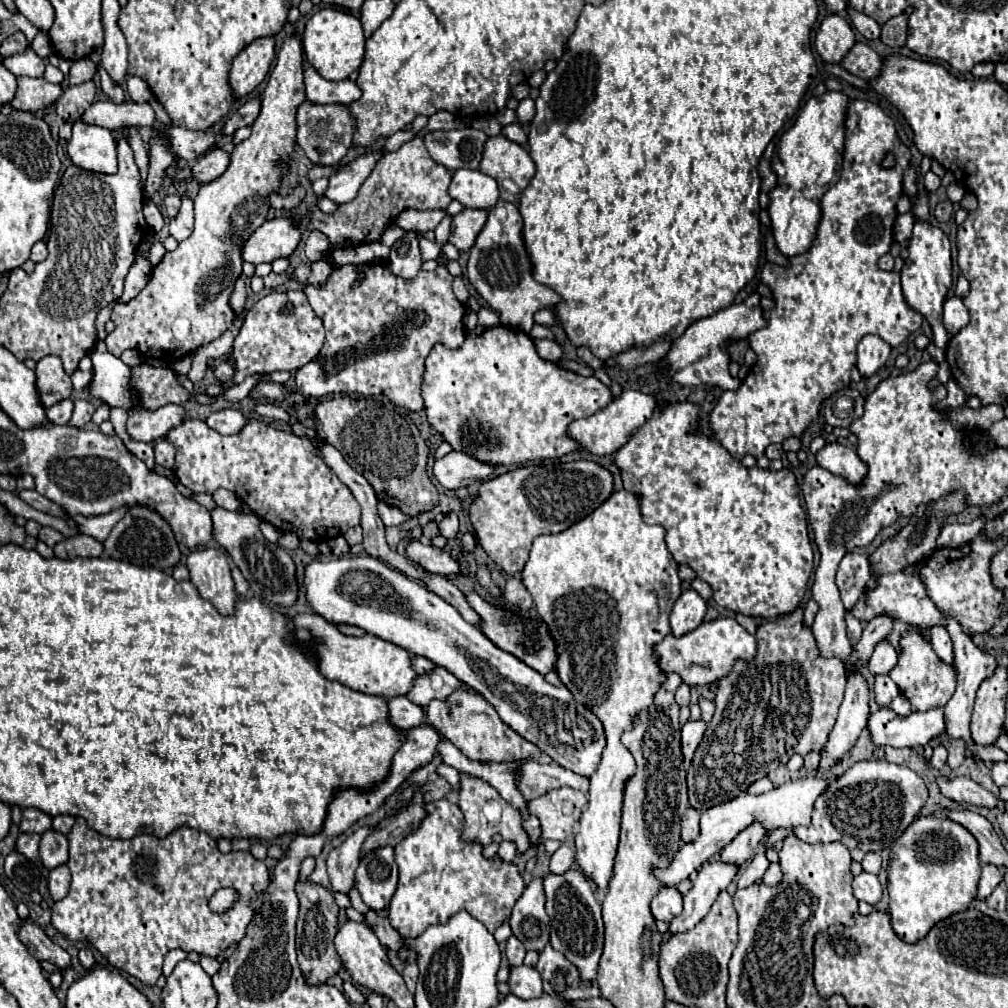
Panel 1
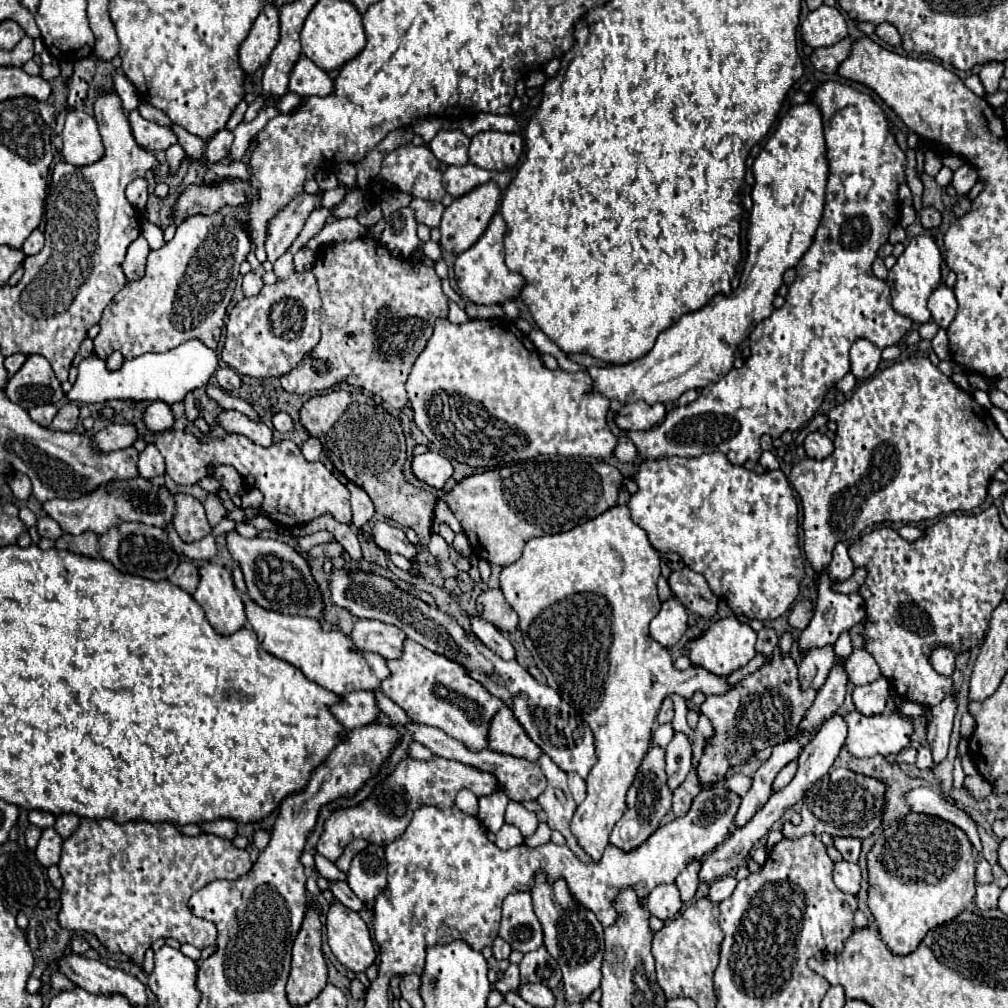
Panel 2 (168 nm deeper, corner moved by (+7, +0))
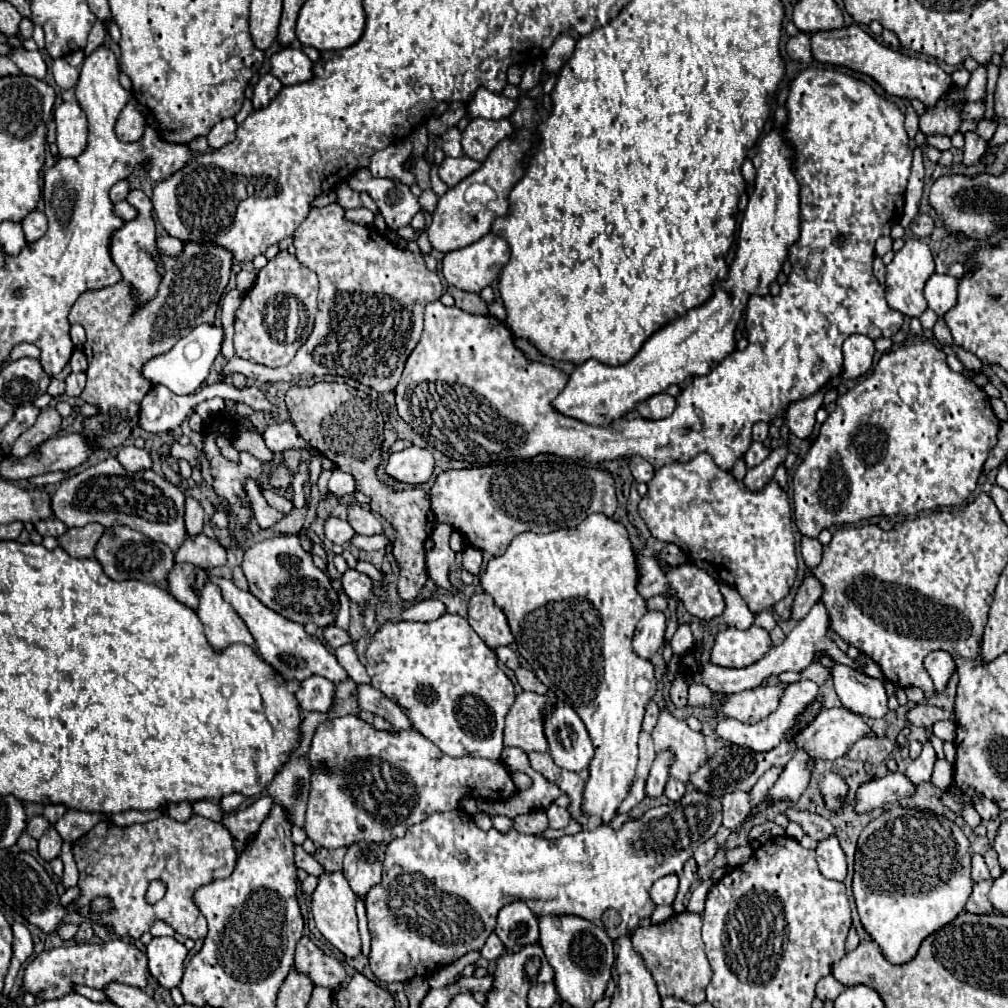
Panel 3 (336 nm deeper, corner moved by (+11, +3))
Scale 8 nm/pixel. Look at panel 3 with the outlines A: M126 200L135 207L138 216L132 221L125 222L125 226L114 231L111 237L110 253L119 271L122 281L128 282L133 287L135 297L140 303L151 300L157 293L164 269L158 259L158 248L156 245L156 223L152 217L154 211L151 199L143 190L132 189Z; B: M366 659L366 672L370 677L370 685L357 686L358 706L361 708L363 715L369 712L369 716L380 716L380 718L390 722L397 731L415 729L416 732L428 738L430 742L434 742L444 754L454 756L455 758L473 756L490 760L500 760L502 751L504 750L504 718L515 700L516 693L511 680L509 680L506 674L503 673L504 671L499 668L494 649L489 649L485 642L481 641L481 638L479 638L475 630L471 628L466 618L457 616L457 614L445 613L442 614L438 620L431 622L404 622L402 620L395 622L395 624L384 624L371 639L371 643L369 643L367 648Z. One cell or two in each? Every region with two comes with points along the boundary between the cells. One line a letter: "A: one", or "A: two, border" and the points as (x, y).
A: one
B: two, border (369, 685), (379, 689), (393, 700), (414, 728)

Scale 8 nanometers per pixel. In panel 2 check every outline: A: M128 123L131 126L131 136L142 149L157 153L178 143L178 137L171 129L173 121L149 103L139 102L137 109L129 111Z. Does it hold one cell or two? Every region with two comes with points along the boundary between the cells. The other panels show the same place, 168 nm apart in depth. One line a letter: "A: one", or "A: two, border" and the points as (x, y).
A: two, border (138, 109), (138, 112), (148, 120), (170, 128)

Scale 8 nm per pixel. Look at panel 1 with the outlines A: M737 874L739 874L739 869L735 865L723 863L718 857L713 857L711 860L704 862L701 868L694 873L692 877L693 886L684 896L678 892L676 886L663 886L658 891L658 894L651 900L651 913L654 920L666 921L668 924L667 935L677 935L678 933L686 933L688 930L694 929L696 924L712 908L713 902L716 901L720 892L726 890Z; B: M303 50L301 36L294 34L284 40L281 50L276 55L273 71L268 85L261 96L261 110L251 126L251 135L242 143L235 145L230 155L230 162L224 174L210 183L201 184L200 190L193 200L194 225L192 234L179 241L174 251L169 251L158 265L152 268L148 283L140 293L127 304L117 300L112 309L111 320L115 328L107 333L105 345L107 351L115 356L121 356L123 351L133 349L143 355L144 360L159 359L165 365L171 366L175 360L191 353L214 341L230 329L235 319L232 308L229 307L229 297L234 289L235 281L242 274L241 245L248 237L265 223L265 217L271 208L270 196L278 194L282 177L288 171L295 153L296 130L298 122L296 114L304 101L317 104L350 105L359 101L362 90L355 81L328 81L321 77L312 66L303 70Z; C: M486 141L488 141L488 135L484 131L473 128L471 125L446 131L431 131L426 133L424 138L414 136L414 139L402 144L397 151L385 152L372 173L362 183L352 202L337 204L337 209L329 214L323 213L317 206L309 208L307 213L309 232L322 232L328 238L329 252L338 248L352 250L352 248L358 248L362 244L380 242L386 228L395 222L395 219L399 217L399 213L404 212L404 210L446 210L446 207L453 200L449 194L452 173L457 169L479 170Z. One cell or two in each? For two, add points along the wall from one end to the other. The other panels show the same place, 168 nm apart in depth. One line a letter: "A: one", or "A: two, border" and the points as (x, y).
A: two, border (683, 896), (682, 909), (668, 923)
B: two, border (303, 70), (304, 92), (307, 100)
C: two, border (423, 138), (422, 140), (428, 154), (436, 162), (445, 166), (451, 173)

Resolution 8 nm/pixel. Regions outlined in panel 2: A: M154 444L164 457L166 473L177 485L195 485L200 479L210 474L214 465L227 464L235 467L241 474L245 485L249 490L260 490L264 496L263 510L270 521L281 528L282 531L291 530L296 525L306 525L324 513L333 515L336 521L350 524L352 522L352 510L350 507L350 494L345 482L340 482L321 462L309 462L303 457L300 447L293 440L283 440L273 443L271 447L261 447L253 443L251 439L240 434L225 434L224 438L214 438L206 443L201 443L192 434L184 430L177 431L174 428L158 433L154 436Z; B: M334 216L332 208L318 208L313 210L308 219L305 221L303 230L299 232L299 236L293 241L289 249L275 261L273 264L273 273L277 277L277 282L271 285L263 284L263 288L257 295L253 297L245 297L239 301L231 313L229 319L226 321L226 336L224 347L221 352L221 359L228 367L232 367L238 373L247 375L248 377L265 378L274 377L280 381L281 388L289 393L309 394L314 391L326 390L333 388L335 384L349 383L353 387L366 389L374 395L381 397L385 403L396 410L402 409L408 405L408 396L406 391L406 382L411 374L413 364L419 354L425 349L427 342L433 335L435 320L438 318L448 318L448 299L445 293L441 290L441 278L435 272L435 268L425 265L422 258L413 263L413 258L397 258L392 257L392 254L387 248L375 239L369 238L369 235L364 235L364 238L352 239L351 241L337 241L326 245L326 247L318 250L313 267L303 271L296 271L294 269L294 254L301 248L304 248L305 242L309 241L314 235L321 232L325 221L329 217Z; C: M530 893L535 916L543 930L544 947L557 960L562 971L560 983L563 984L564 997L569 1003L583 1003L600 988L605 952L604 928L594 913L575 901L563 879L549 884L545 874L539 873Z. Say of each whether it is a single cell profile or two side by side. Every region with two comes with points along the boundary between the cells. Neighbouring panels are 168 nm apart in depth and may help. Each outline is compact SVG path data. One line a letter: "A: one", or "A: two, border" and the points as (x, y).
A: one
B: two, border (309, 270), (314, 274), (321, 300), (318, 341), (293, 368), (278, 378)
C: one

